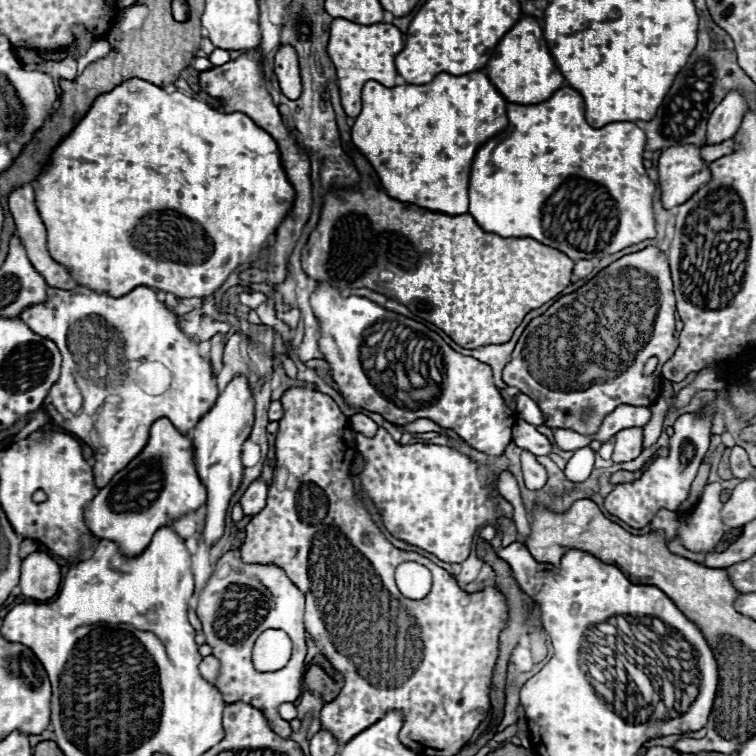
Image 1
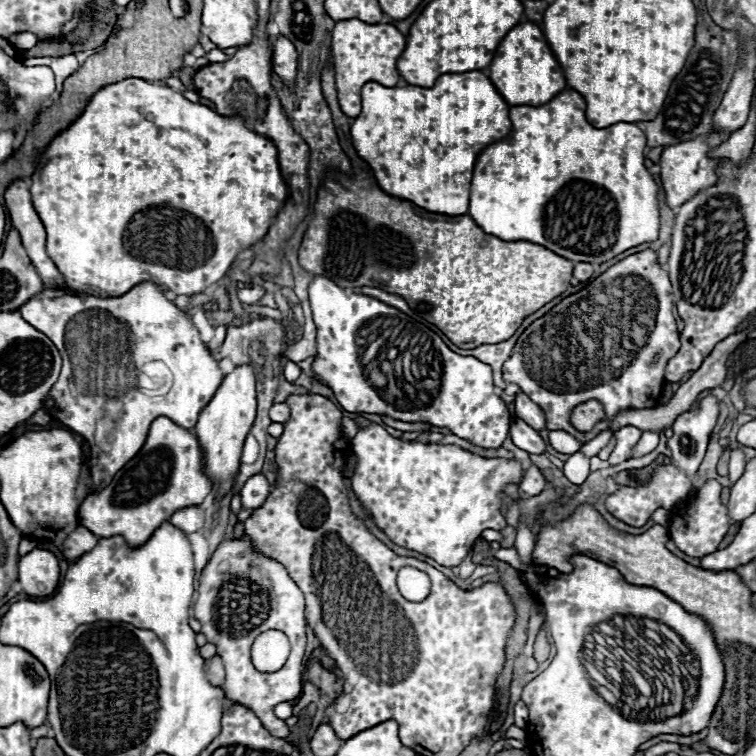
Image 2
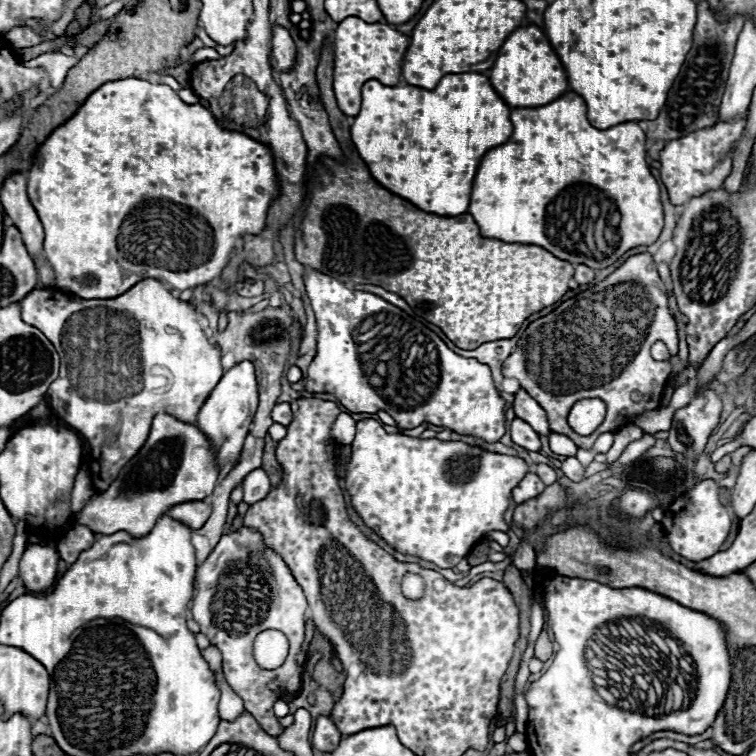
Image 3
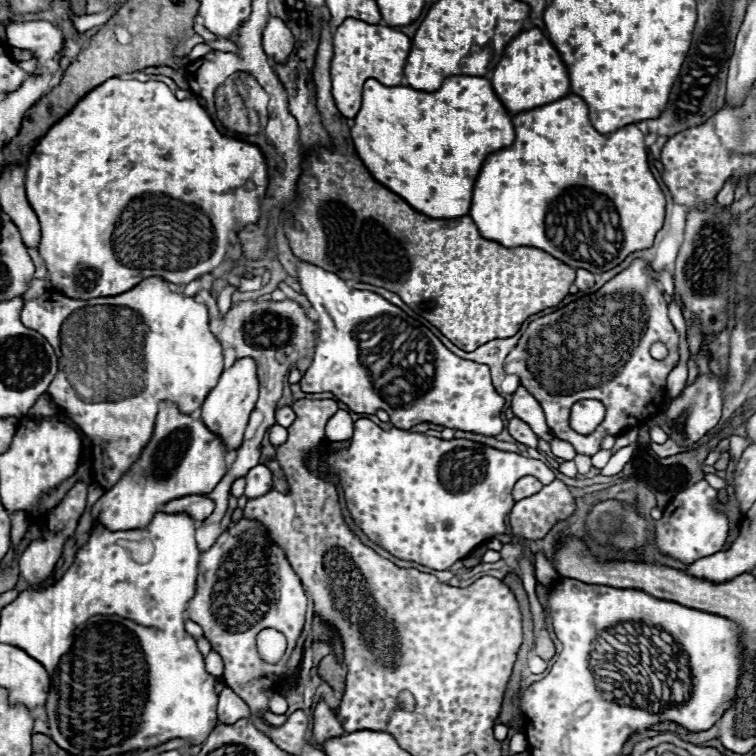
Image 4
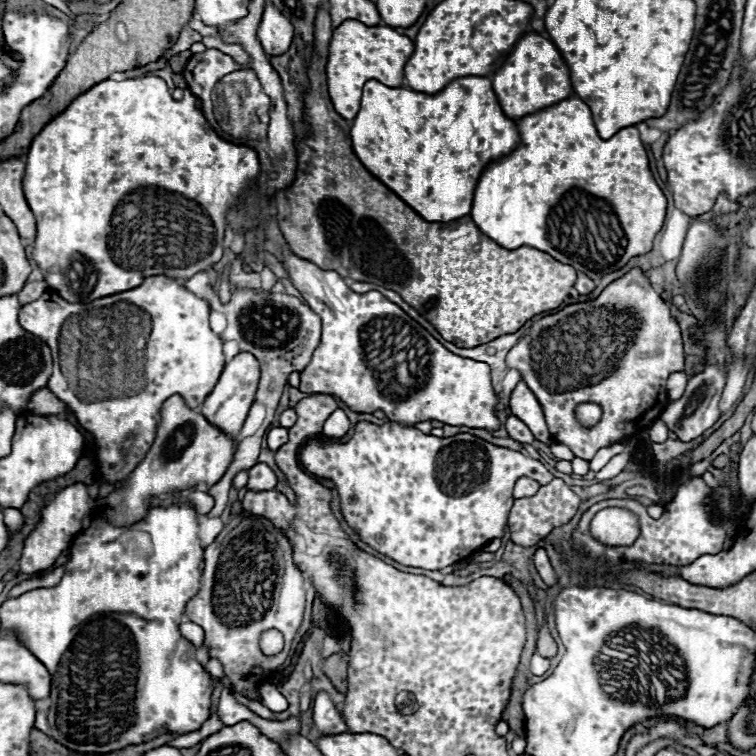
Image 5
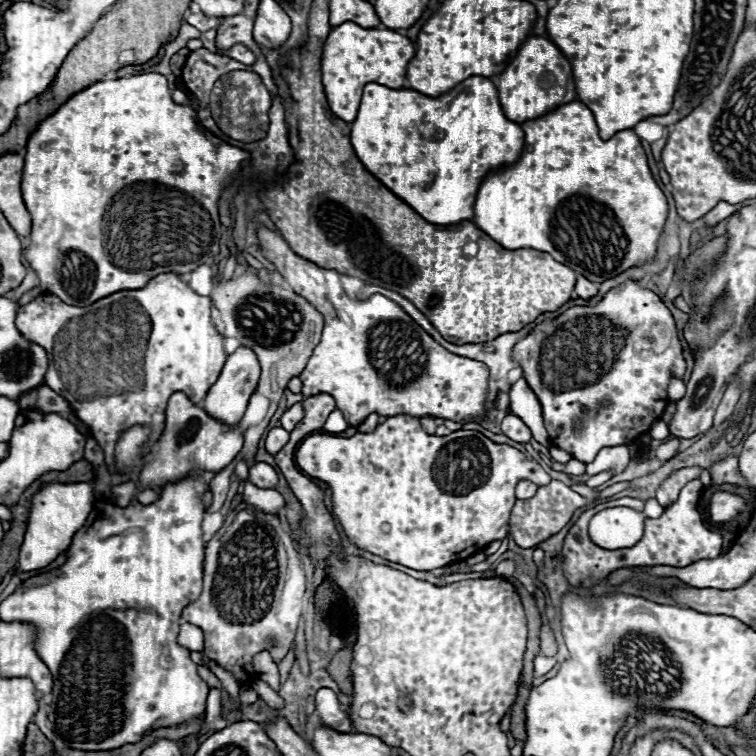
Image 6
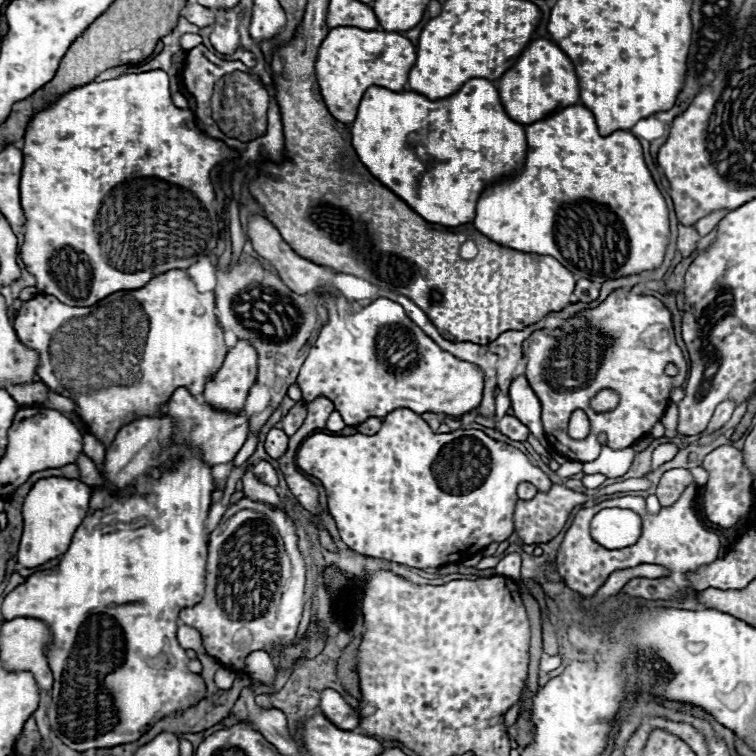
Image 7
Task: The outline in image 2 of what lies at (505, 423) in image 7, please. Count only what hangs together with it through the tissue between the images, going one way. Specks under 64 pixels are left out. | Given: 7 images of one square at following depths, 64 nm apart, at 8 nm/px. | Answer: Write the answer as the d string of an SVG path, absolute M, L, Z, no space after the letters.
M516 420L512 424L510 438L518 448L526 450L528 454L544 454L546 452L546 442L542 440L542 436L522 420Z

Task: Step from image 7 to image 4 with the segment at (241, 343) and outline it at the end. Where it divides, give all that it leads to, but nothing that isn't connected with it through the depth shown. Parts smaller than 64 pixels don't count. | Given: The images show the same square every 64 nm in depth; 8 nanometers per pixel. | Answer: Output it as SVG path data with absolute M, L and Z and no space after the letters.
M240 358L234 362L234 366L226 368L218 380L218 384L212 388L212 392L206 396L202 408L200 408L200 420L206 424L206 428L216 434L226 450L236 450L242 444L244 430L248 424L248 418L256 406L258 400L258 378L256 378L256 364L252 358Z

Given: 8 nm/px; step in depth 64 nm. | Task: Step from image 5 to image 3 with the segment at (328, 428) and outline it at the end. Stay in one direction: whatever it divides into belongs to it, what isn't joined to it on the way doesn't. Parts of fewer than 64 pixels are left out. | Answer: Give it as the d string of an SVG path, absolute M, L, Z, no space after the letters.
M342 412L342 414L336 418L336 422L334 422L334 426L332 426L332 434L334 434L334 438L336 438L338 442L342 442L342 444L352 444L354 434L356 434L356 422L350 418L350 414Z

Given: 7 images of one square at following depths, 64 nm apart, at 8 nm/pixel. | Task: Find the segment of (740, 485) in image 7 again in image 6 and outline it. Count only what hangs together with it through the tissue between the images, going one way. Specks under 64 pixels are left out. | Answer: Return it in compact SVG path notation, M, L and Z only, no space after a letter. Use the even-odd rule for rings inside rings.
M724 456L718 462L714 462L710 466L710 474L712 474L714 486L744 484L744 478L740 476L740 470L738 470L738 458L736 456ZM714 492L710 500L710 518L714 522L730 522L744 508L744 498L728 492Z

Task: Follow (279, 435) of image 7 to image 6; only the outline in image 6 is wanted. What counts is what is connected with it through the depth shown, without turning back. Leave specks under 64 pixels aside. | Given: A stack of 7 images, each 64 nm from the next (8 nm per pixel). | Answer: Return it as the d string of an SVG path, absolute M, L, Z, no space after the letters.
M272 428L266 436L266 450L270 454L276 454L278 450L282 450L286 442L288 442L288 432L284 428Z

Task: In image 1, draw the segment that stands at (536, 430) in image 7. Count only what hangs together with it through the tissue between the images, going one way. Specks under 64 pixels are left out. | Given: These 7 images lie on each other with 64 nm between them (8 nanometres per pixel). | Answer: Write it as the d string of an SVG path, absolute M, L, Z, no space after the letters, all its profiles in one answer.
M518 394L518 396L516 396L516 402L518 402L518 404L516 404L516 412L518 412L518 416L520 416L522 420L526 420L526 422L530 422L530 424L534 424L534 426L544 424L544 416L542 416L538 404L536 404L530 396Z

